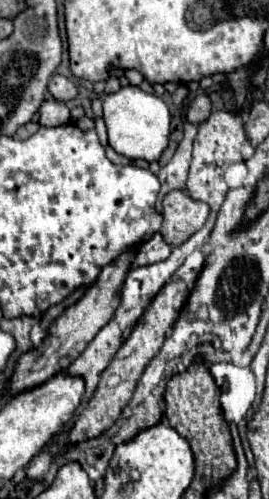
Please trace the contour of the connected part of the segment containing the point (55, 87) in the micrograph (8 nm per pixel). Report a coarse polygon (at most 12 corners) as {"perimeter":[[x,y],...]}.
{"perimeter":[[53,75],[49,91],[57,101],[77,97],[77,87],[63,75]]}

